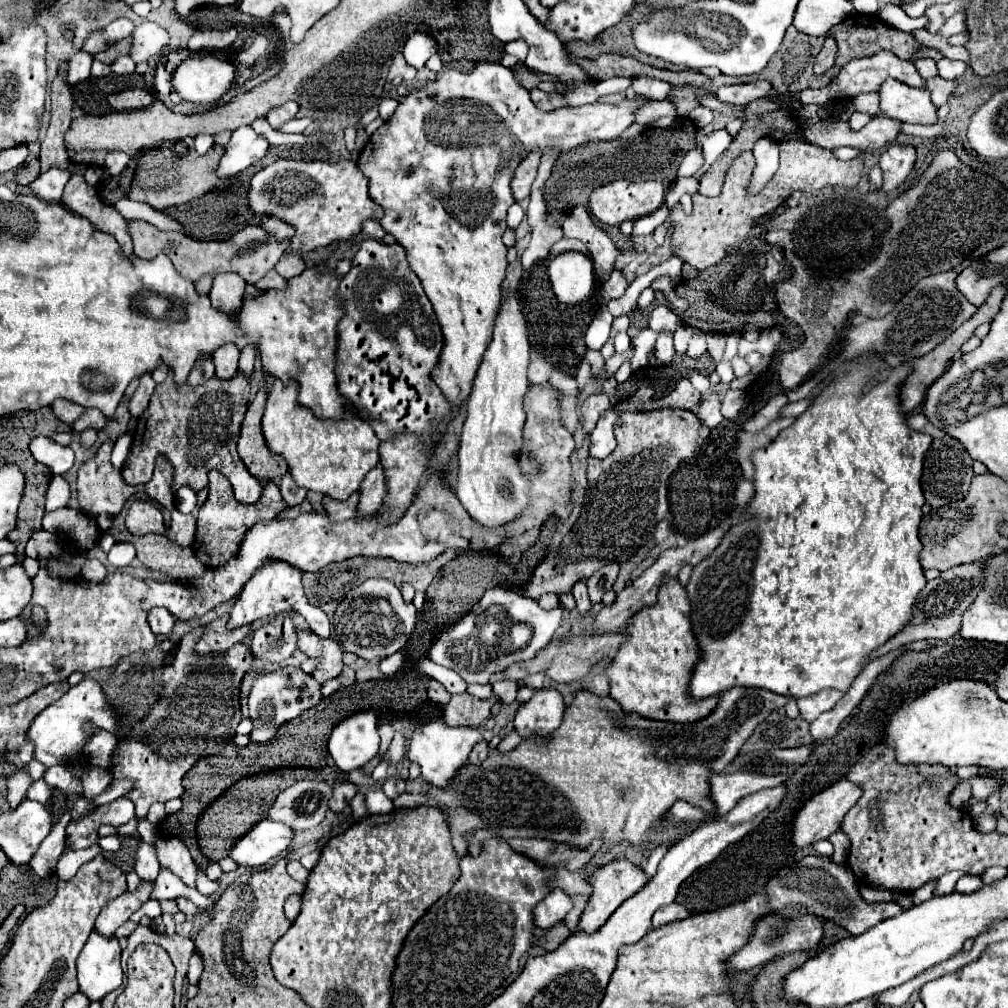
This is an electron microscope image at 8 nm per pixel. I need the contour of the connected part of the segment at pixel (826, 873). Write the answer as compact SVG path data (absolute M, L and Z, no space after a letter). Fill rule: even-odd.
M804 856L796 866L792 866L786 874L774 876L764 892L768 894L768 908L780 910L786 904L808 904L812 906L812 912L818 912L824 920L832 920L840 926L844 926L850 934L862 934L868 928L876 926L878 922L898 916L902 908L896 902L880 902L880 904L868 904L862 900L856 880L848 866L834 864L830 860L824 860L822 856Z

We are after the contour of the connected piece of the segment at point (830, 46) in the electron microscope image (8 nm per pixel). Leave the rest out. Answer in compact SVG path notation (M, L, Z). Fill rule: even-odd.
M828 35L824 40L824 46L820 50L820 54L816 56L816 64L814 64L814 72L816 74L824 74L826 70L830 70L834 66L834 56L836 56L836 40Z

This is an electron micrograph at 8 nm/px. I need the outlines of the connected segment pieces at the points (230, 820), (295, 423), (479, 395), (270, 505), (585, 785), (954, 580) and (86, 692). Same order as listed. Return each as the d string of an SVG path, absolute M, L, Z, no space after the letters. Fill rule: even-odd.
M324 766L324 768L318 768L318 770L312 770L312 768L282 768L278 772L270 772L268 780L262 780L262 772L238 780L222 796L218 796L198 820L196 834L198 834L198 844L204 852L204 856L208 856L212 862L218 862L218 860L226 858L228 856L228 846L234 844L234 840L238 836L244 836L254 826L254 822L262 820L264 814L266 814L266 808L270 808L270 804L274 802L278 792L288 788L294 780L312 778L312 780L318 780L318 782L332 784L334 776L336 774L328 766Z
M274 380L270 392L268 392L268 402L266 402L266 412L262 418L262 432L266 438L266 444L270 446L270 450L274 454L284 456L284 460L288 462L290 474L294 476L294 482L306 490L314 490L314 492L322 492L328 494L336 500L346 500L352 492L356 492L364 480L364 476L374 468L374 464L378 464L378 446L380 440L374 434L374 430L370 428L368 422L364 422L362 418L356 416L348 416L342 420L322 420L318 418L310 408L296 404L296 396L298 396L300 388L296 380L288 380L288 384L284 384L282 380Z
M508 294L498 310L494 322L492 340L482 356L480 368L472 382L472 394L468 398L468 416L460 440L460 470L456 496L474 520L486 526L502 526L514 520L526 506L528 484L514 460L514 452L522 446L524 410L522 396L526 394L528 380L528 326L522 314L522 306L514 294Z
M210 470L208 472L208 488L210 488L210 494L208 494L208 500L202 504L200 512L198 512L198 528L196 528L196 538L192 542L192 550L196 554L196 558L210 570L222 566L224 562L228 560L234 560L240 552L240 544L246 536L246 532L258 522L258 520L270 520L270 518L276 518L284 508L284 500L280 496L280 490L278 490L278 484L272 482L272 480L264 480L262 484L262 496L258 502L254 504L242 504L234 498L234 490L228 482L228 478L218 472L218 470Z
M732 688L718 698L716 708L706 718L690 724L674 724L642 718L640 714L628 714L626 718L620 704L612 696L598 696L590 690L578 690L572 704L564 710L562 724L550 738L528 736L506 754L492 748L482 764L462 766L446 788L426 784L420 794L442 802L448 808L452 846L458 856L468 852L468 836L476 830L492 830L502 838L550 838L576 848L586 848L594 838L604 834L602 852L620 842L630 842L636 848L660 846L662 842L692 832L696 824L686 824L686 828L670 828L670 832L662 836L648 836L650 824L658 822L660 816L666 814L666 808L670 808L678 798L690 800L690 804L702 804L706 808L708 774L722 772L722 768L734 760L754 728L764 722L770 712L786 706L788 700L790 698L786 696L760 688Z
M972 562L972 564L960 564L954 566L946 572L940 574L940 578L930 580L924 590L918 594L916 604L914 604L914 614L910 618L910 624L906 624L896 636L892 636L886 644L882 644L880 648L876 648L870 656L870 660L876 660L880 656L884 656L886 652L892 652L900 646L906 646L910 642L918 642L918 640L948 640L952 638L962 622L962 614L966 612L966 608L972 604L974 596L982 590L982 564L980 562Z
M84 678L80 684L72 686L60 700L50 704L32 720L26 740L34 744L34 758L50 768L64 762L68 756L78 754L86 744L86 732L82 732L80 728L84 720L90 720L98 728L104 728L108 732L116 732L116 714L106 706L102 684L90 678Z

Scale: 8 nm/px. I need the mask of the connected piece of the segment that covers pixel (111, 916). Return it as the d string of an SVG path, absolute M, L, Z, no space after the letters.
M140 880L140 886L134 892L124 892L118 898L110 900L98 914L94 928L104 936L114 936L116 928L124 924L130 918L130 914L134 914L144 902L150 900L152 888L154 888L154 882Z

